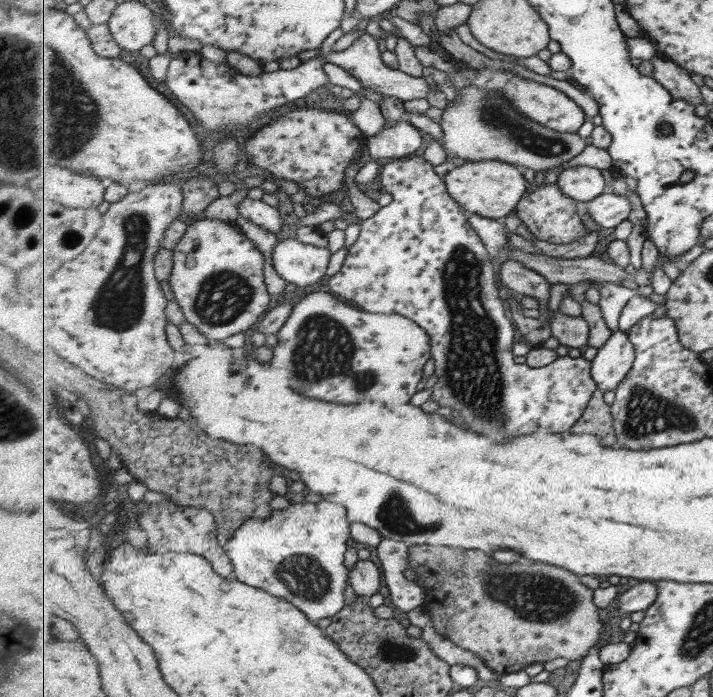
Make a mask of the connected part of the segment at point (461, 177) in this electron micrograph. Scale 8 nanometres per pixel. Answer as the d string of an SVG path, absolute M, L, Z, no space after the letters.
M503 160L466 162L445 174L444 179L452 197L469 214L479 214L498 220L503 220L509 214L515 213L529 185L523 178L522 168Z

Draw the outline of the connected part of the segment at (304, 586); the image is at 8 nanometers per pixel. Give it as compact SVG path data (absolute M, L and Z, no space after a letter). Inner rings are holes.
M321 500L317 503L293 503L287 509L274 510L268 518L248 520L223 544L235 568L237 580L289 600L316 622L321 618L332 618L347 605L345 589L349 585L350 570L345 562L351 536L350 521L348 508L340 502Z

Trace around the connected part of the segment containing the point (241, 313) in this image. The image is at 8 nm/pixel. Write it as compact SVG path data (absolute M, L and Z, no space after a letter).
M206 216L189 222L185 236L173 250L173 269L168 279L186 320L208 339L219 341L253 330L271 304L263 276L265 256L234 226L234 222Z

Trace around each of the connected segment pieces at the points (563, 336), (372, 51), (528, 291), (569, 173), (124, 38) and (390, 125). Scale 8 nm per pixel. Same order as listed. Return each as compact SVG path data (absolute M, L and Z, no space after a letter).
M556 312L549 317L551 335L569 348L579 349L589 344L589 322Z
M364 32L350 46L342 51L333 51L333 54L325 56L325 62L338 64L341 68L348 70L352 76L356 76L363 87L369 91L382 96L394 96L399 100L417 100L417 98L427 98L433 90L425 78L411 76L397 68L387 66L382 59L382 52L379 52L379 40Z
M509 259L501 264L499 278L502 284L520 296L535 296L541 302L541 312L547 311L549 304L549 288L551 282L546 276L527 268L518 260Z
M574 166L563 170L556 182L564 193L579 202L589 202L607 191L600 168Z
M121 5L108 22L117 44L122 49L137 52L149 44L157 34L157 19L146 5Z
M385 119L382 131L373 135L368 148L371 158L403 159L419 152L423 146L420 128L405 119L388 122Z

